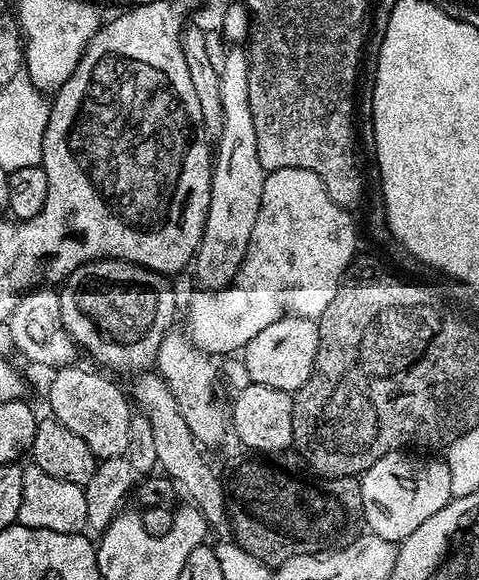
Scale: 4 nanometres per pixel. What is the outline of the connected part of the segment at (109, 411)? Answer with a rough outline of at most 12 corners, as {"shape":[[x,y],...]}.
{"shape":[[72,363],[47,389],[54,417],[96,459],[126,451],[133,405]]}

